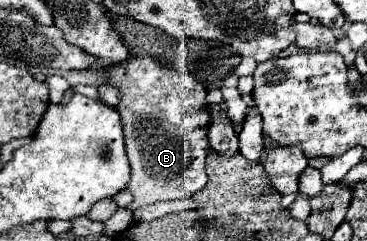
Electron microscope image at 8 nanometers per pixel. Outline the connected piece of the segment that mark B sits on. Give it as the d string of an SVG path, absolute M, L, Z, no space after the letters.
M135 57L129 63L115 65L109 71L109 75L111 75L111 85L119 87L121 91L121 101L117 111L123 121L127 157L131 161L129 189L133 193L133 203L129 205L129 209L137 209L155 201L189 199L195 191L203 189L207 183L205 155L211 151L207 139L207 127L211 123L211 117L207 113L205 87L193 75L173 71L151 57Z

